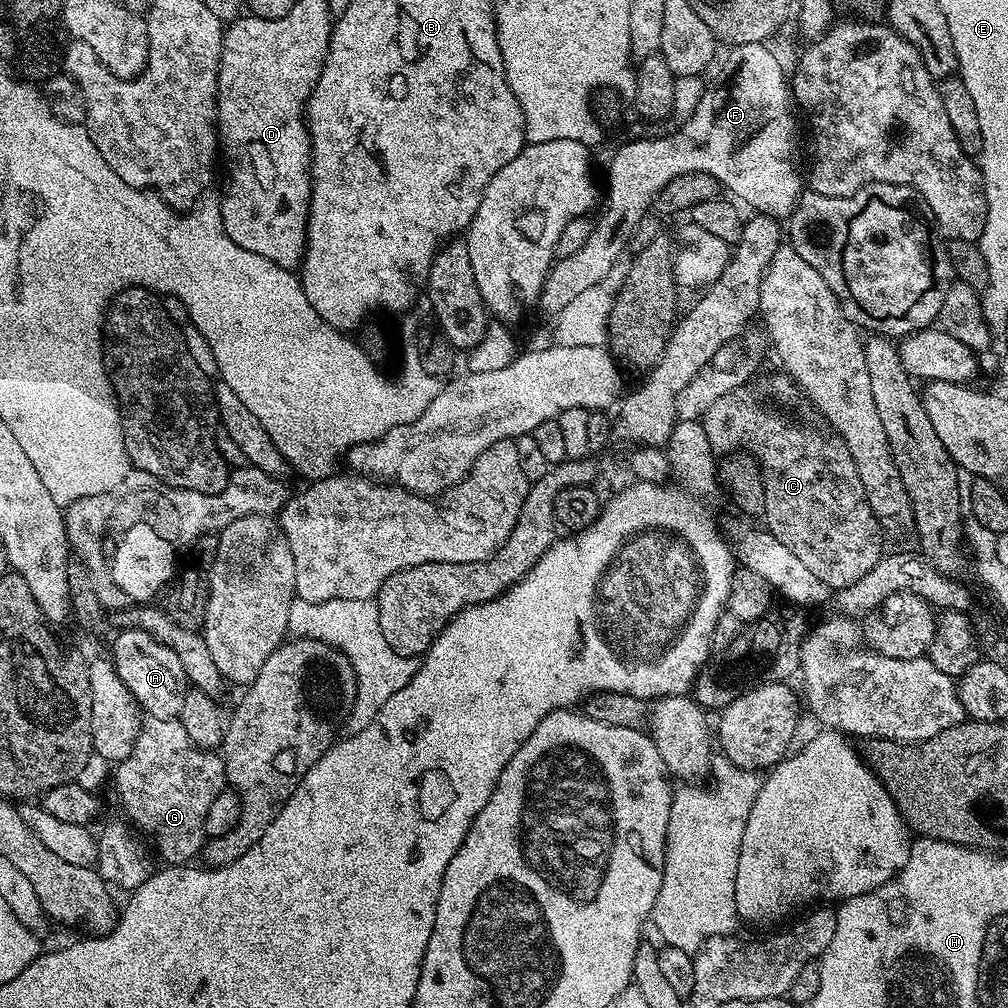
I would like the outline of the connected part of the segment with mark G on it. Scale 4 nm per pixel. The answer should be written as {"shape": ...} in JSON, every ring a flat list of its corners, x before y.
{"shape":[[152,718,147,722,136,735,128,757,115,765,116,792,129,817,124,816,156,843,163,863,184,866,201,855,206,843,206,809,226,788,224,757,196,748,179,719]]}

